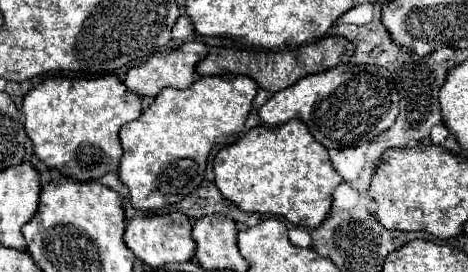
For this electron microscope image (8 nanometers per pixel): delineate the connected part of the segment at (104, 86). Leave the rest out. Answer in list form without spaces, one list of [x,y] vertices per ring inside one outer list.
[[[113,74],[99,78],[47,78],[37,84],[23,98],[23,114],[25,114],[25,132],[33,142],[35,154],[49,166],[57,168],[63,176],[73,180],[91,182],[99,180],[109,172],[117,172],[121,160],[121,144],[119,144],[119,128],[131,120],[141,116],[141,96],[131,94],[127,86]]]

